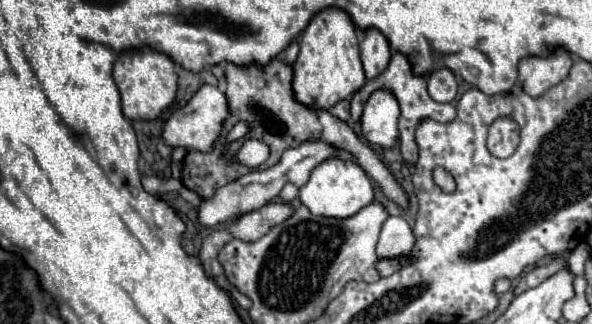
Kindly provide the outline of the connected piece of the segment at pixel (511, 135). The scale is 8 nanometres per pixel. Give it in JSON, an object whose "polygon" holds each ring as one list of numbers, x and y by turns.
{"polygon":[[510,118,494,120,488,132,488,150,494,156,498,158,510,156,518,148,518,142,520,142,520,128,518,124,514,124,514,120]]}

